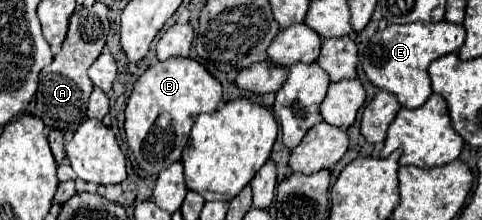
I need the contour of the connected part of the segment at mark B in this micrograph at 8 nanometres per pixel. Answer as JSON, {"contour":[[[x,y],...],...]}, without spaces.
{"contour":[[[176,58],[156,62],[134,84],[126,104],[124,132],[126,142],[136,158],[136,164],[150,176],[160,174],[170,164],[178,162],[188,142],[190,128],[198,114],[216,112],[222,102],[222,86],[212,74],[192,58]]]}

